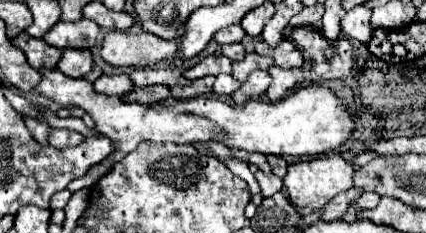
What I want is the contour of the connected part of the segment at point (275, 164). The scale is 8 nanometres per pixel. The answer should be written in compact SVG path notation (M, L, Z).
M265 155L265 159L267 159L267 163L269 163L273 175L285 177L285 173L287 173L287 161L285 161L285 157L271 157L271 155Z

